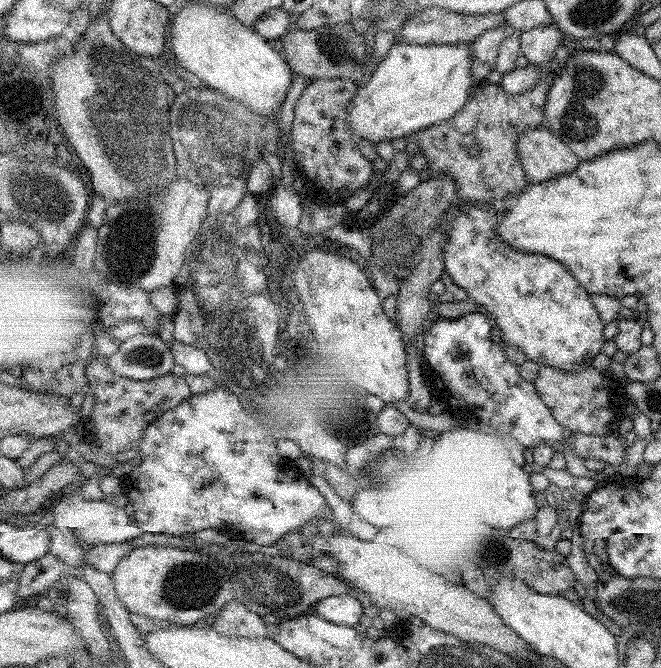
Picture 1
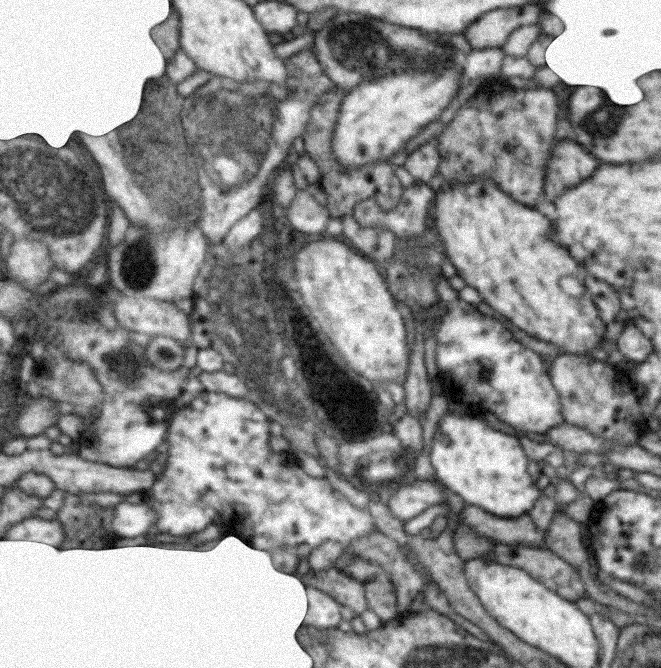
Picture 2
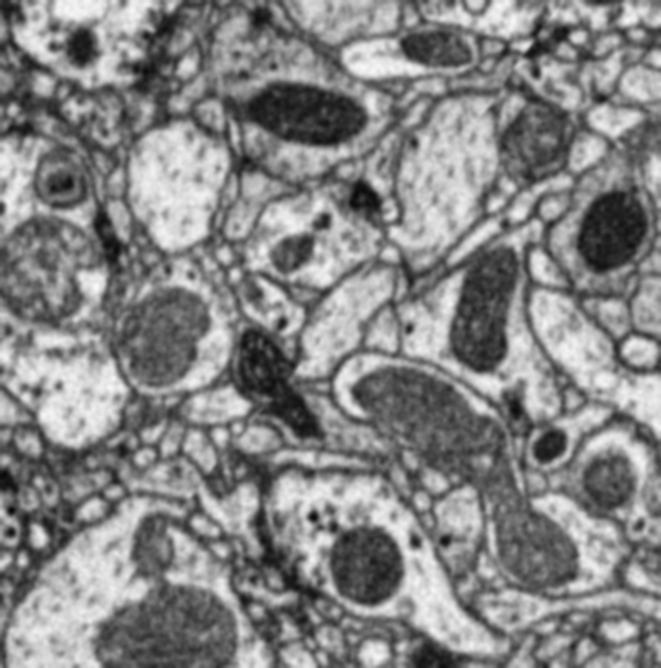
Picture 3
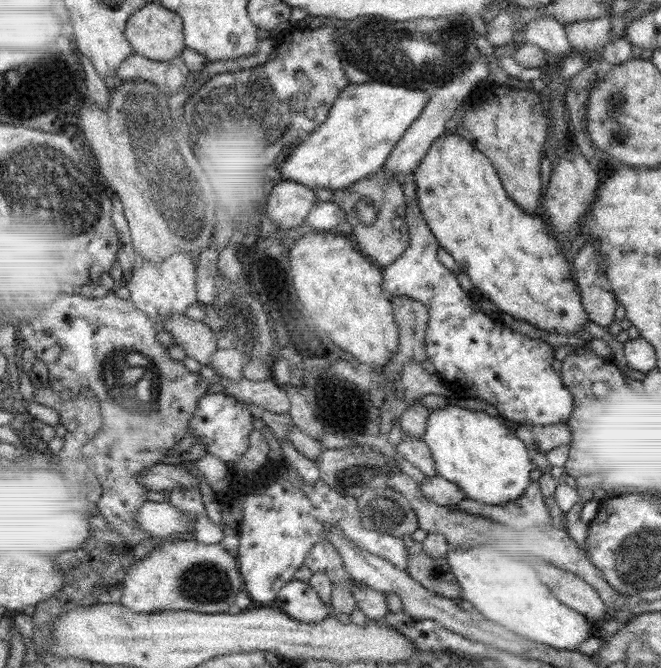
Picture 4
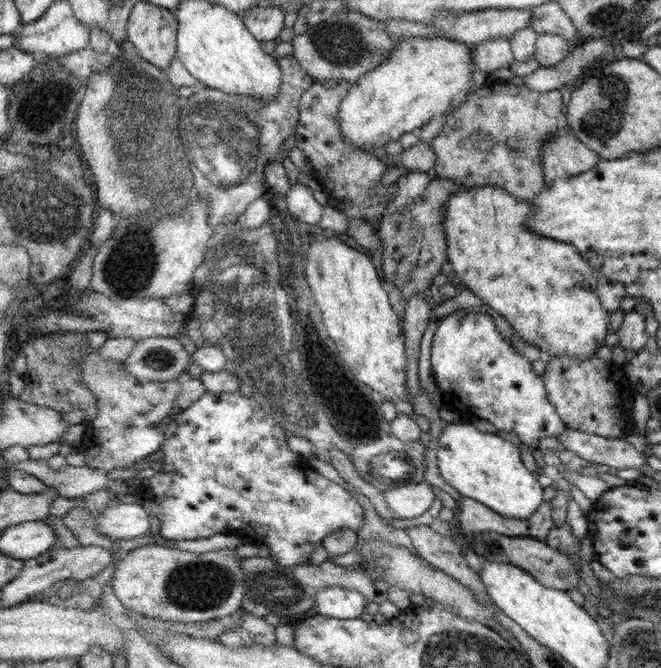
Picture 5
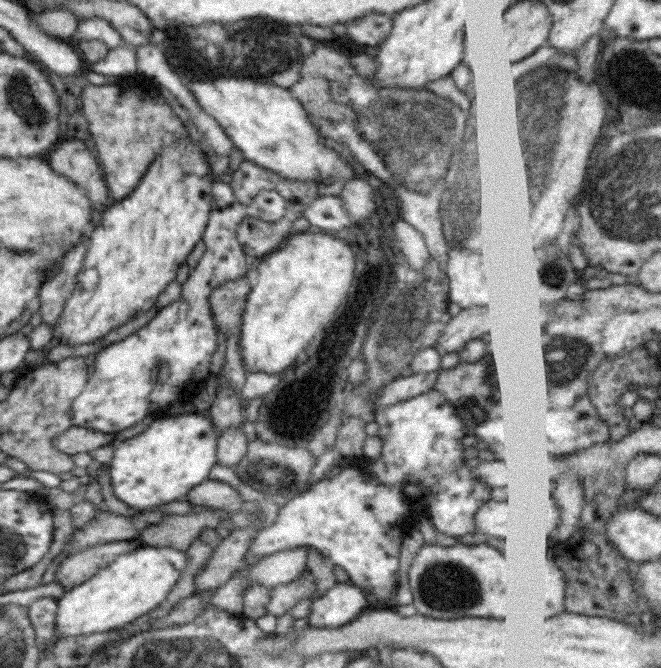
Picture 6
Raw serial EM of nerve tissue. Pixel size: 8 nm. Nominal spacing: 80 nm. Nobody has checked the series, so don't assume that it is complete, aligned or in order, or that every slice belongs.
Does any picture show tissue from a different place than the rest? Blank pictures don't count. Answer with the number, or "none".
3

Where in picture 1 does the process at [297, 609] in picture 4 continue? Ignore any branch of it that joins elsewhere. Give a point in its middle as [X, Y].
[346, 611]

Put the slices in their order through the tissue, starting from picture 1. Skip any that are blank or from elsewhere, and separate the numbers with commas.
1, 5, 2, 6, 4

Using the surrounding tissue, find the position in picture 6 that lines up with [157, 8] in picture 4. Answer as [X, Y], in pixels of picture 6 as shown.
[519, 8]

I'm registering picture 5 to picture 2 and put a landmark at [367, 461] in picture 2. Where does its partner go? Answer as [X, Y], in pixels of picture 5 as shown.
[371, 462]

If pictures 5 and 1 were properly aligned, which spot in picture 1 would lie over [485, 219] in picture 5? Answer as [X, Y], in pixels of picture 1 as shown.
[476, 225]

